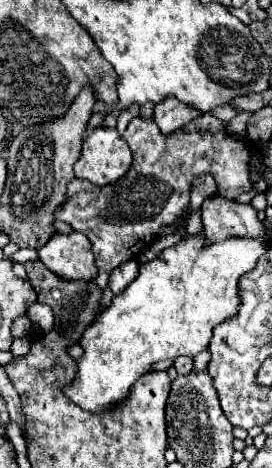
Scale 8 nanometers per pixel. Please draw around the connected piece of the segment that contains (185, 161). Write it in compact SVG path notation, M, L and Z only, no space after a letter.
M208 113L192 119L188 125L184 125L182 129L178 129L170 135L162 135L152 117L134 117L124 131L124 139L134 153L130 171L124 177L120 177L116 183L110 183L104 187L94 187L88 183L72 181L68 187L64 205L60 205L58 211L54 211L56 219L68 223L74 231L88 235L88 239L92 243L92 251L96 255L96 265L98 265L96 283L102 289L108 287L108 275L114 267L118 267L120 263L124 263L128 259L138 257L138 253L144 251L158 237L160 227L172 225L176 221L176 217L184 211L184 207L190 201L190 183L196 175L212 173L218 183L218 193L228 199L236 199L240 193L246 193L252 187L250 177L248 177L248 163L250 163L252 149L246 143L232 139L226 133L226 125L216 121L216 117L212 117Z

